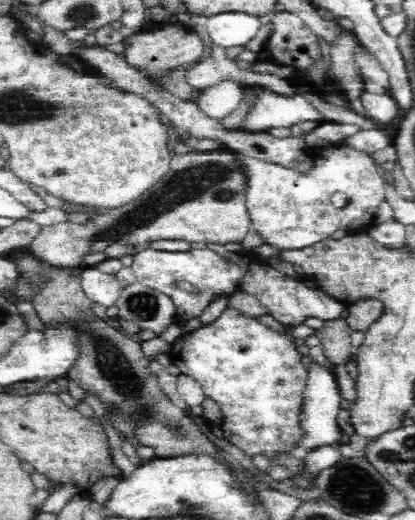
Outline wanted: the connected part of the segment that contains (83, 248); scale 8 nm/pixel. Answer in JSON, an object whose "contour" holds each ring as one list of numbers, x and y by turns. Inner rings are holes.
{"contour":[[230,148,179,154,171,160,169,169,136,200,110,214,90,218,86,224,68,221,44,225,30,243,29,252,41,263,76,270,82,267,79,260,83,254,103,251,111,242,126,245,158,239,184,239,188,242,241,244,254,226,248,207,250,189,248,166]]}

